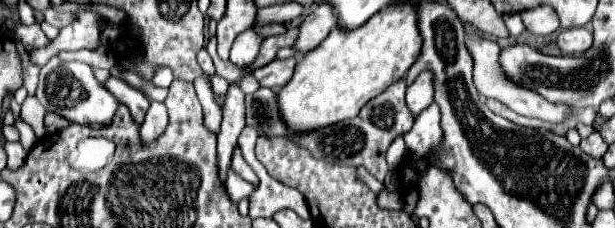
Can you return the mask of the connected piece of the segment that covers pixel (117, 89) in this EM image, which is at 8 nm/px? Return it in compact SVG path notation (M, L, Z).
M110 78L104 86L116 96L116 100L120 104L126 104L130 108L132 118L134 118L136 124L142 124L144 122L144 114L146 114L146 110L150 106L150 100L140 90L128 86L126 82L122 82L118 78Z

